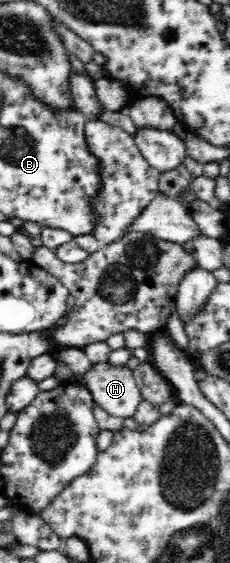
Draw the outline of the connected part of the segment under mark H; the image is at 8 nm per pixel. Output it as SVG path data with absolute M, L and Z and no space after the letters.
M106 363L95 364L83 376L86 379L85 386L100 409L119 419L135 417L137 407L144 399L132 371L127 370L125 365L115 367Z

